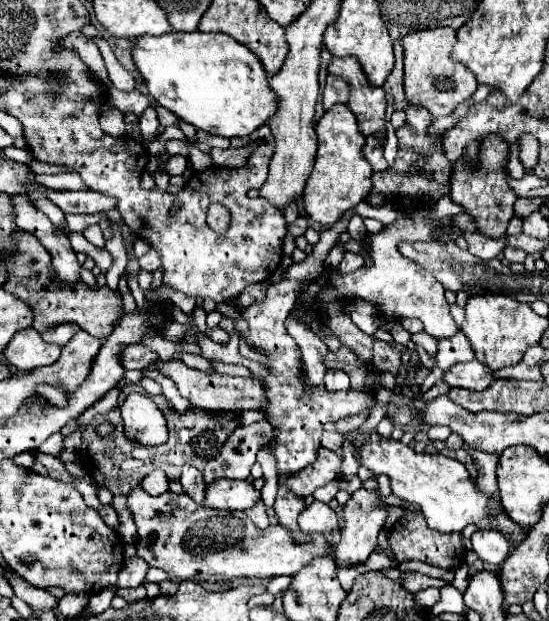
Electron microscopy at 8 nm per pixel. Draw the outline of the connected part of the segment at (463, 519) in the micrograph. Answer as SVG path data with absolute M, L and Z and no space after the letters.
M372 431L370 437L358 435L354 439L354 447L356 447L356 453L360 453L362 465L372 469L376 475L384 473L390 477L392 493L396 497L400 497L410 505L418 505L422 509L430 529L440 533L462 533L466 525L476 525L478 529L496 529L510 543L516 543L516 545L520 545L528 537L530 529L522 527L520 523L514 523L506 515L506 511L500 509L498 501L494 503L498 507L498 513L488 511L492 495L476 487L476 481L470 477L464 463L452 457L446 457L442 453L434 453L434 455L416 453L412 447L400 441L380 439L376 431Z

